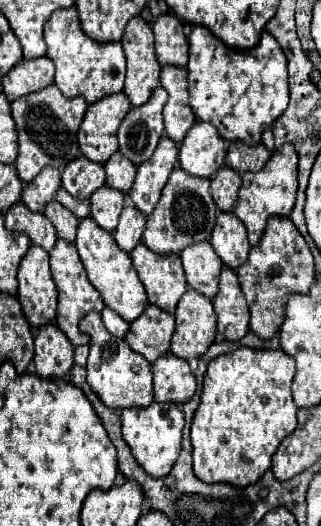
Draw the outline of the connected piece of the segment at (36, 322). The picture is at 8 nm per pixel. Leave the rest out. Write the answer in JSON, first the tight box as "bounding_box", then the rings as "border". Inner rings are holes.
{"bounding_box":[17,246,57,328],"border":[[[31,246],[21,260],[17,278],[17,300],[29,324],[37,328],[45,326],[45,322],[53,322],[57,316],[57,288],[49,272],[49,254],[39,246]]]}

